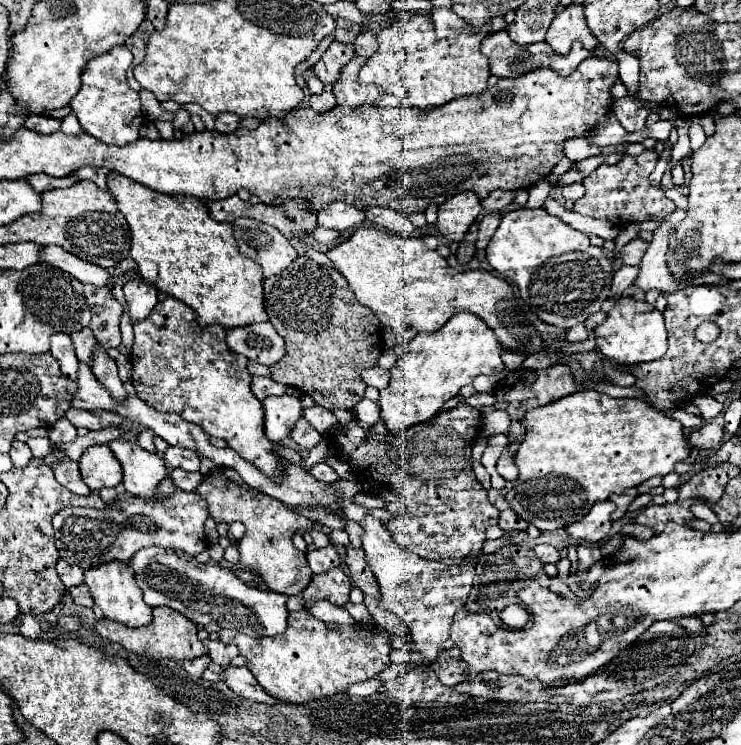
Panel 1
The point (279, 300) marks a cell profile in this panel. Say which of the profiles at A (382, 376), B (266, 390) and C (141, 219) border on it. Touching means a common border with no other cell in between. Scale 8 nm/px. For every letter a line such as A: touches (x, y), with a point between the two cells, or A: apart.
A: touches (362, 370)
B: touches (278, 381)
C: touches (263, 300)

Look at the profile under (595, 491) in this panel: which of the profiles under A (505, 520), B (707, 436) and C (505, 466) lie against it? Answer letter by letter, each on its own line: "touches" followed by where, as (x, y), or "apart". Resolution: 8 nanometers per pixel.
A: touches (519, 515)
B: touches (688, 442)
C: touches (517, 468)

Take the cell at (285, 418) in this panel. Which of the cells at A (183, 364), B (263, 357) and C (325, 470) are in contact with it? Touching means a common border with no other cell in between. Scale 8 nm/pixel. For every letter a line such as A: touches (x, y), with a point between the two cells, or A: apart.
A: touches (264, 426)
B: apart
C: apart

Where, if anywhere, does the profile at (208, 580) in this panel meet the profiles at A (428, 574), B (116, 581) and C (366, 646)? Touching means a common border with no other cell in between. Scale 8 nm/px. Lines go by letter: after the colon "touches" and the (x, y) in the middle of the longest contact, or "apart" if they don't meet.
A: apart
B: touches (138, 586)
C: touches (263, 635)

